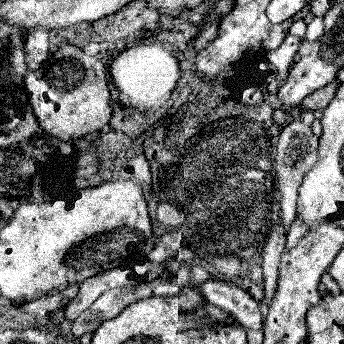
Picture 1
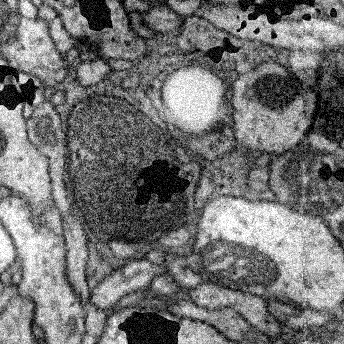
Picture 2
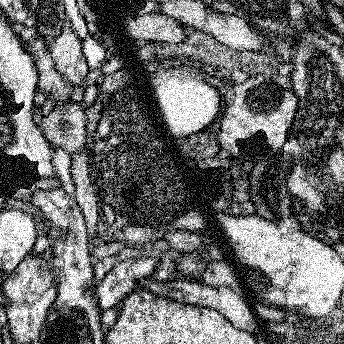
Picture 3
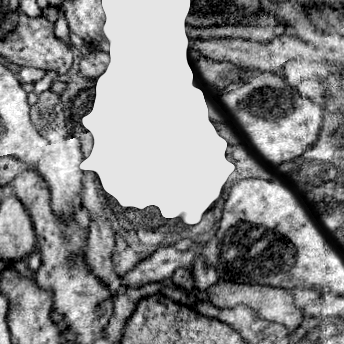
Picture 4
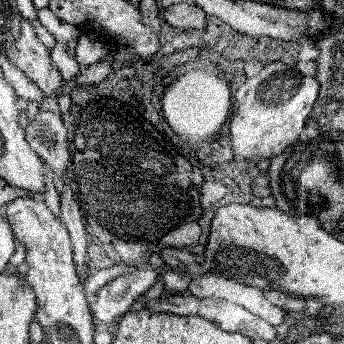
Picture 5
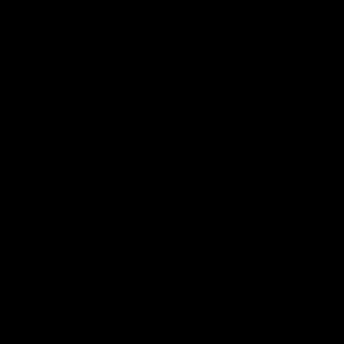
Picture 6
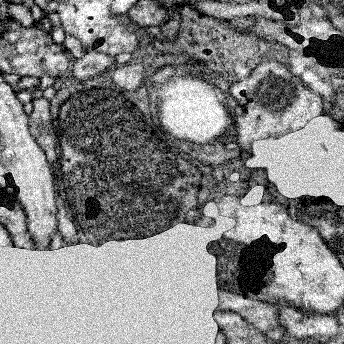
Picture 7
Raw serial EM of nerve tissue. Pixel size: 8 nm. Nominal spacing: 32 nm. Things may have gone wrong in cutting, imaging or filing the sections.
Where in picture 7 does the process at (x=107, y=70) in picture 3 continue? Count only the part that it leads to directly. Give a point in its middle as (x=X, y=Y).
(x=91, y=65)

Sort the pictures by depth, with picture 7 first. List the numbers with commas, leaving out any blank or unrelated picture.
7, 4, 2, 1, 5, 3

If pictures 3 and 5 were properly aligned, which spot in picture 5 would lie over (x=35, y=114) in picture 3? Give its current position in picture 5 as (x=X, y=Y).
(x=21, y=126)

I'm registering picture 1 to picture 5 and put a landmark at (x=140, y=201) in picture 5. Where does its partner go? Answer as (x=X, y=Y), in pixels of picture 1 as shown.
(x=204, y=215)

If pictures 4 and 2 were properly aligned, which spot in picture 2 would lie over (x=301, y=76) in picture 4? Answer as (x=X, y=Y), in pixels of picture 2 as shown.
(x=304, y=67)

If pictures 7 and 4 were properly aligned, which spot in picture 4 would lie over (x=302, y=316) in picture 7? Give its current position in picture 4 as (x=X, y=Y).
(x=321, y=297)

